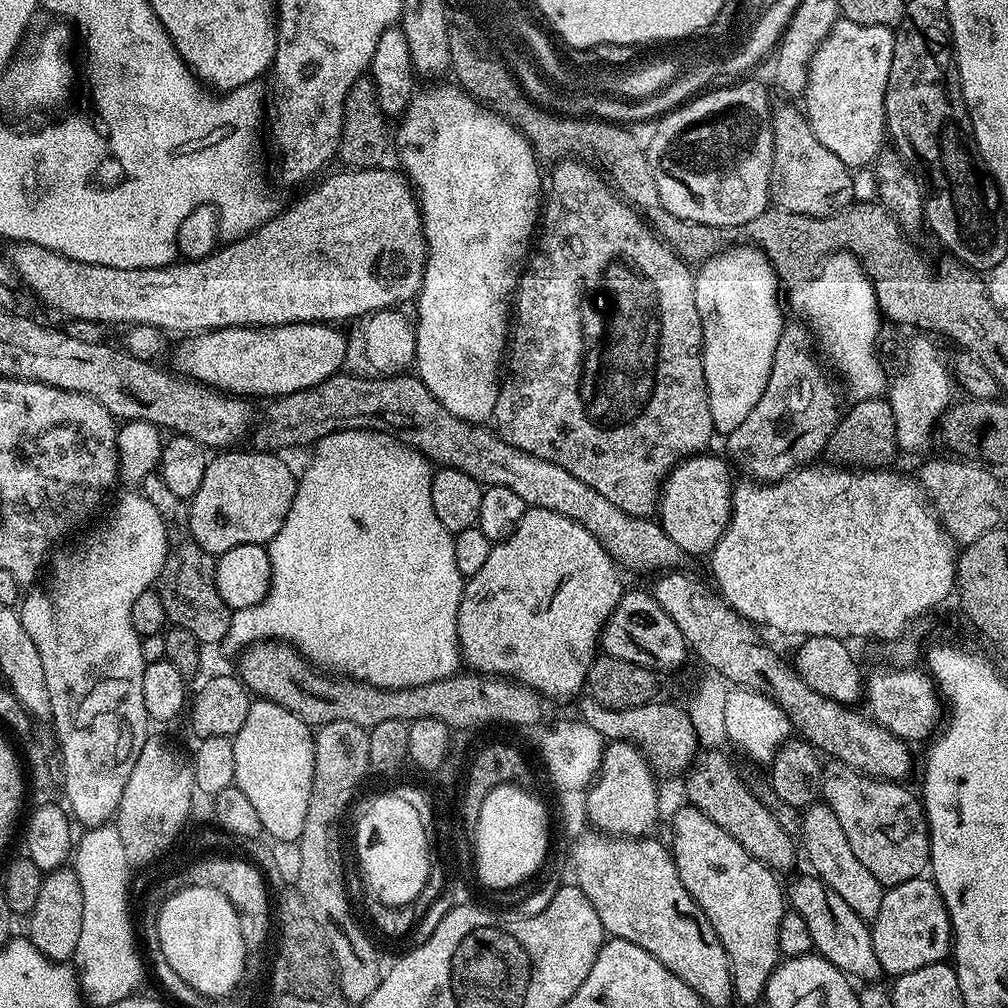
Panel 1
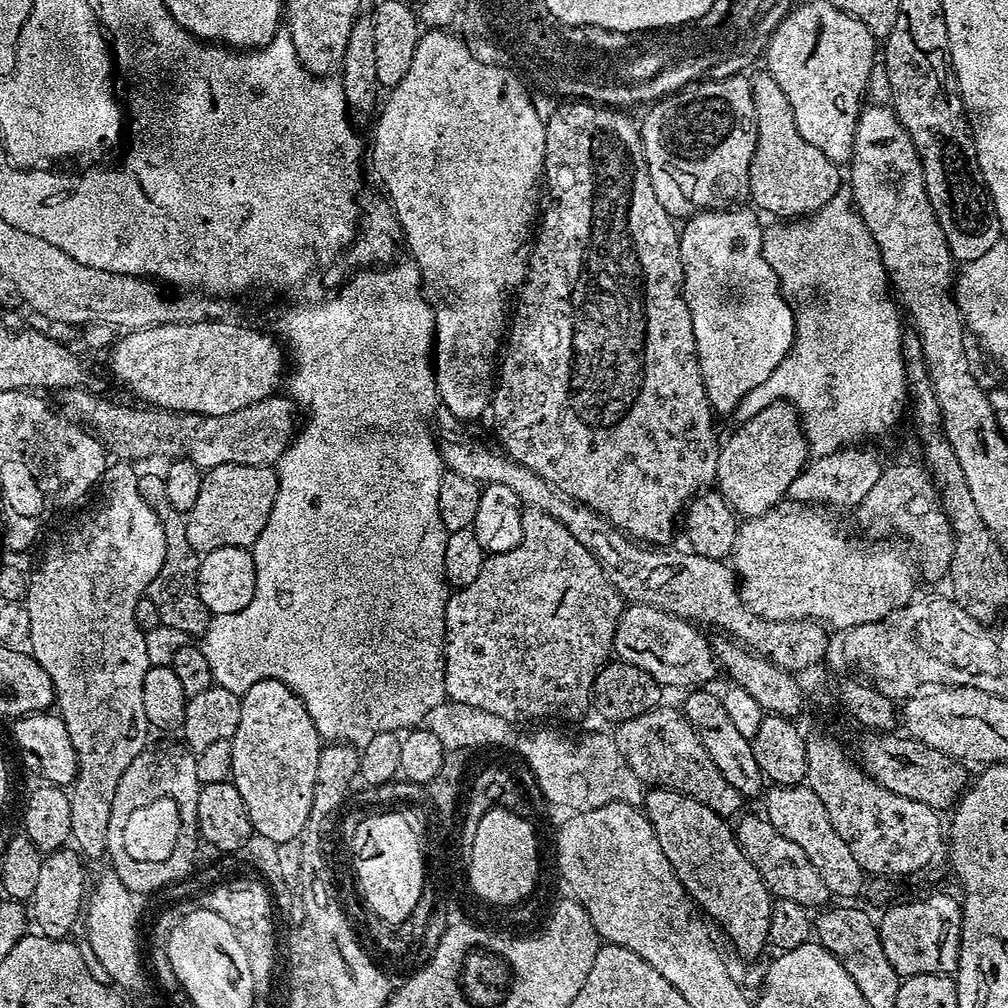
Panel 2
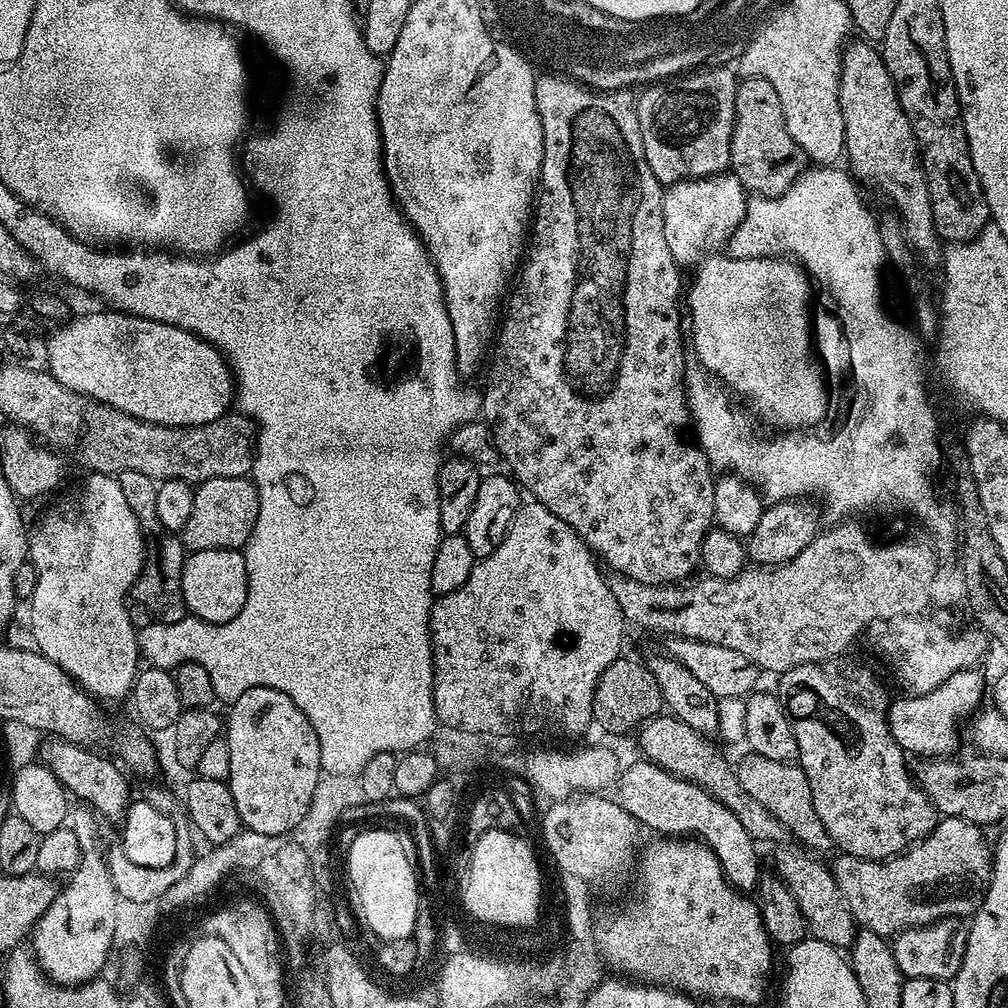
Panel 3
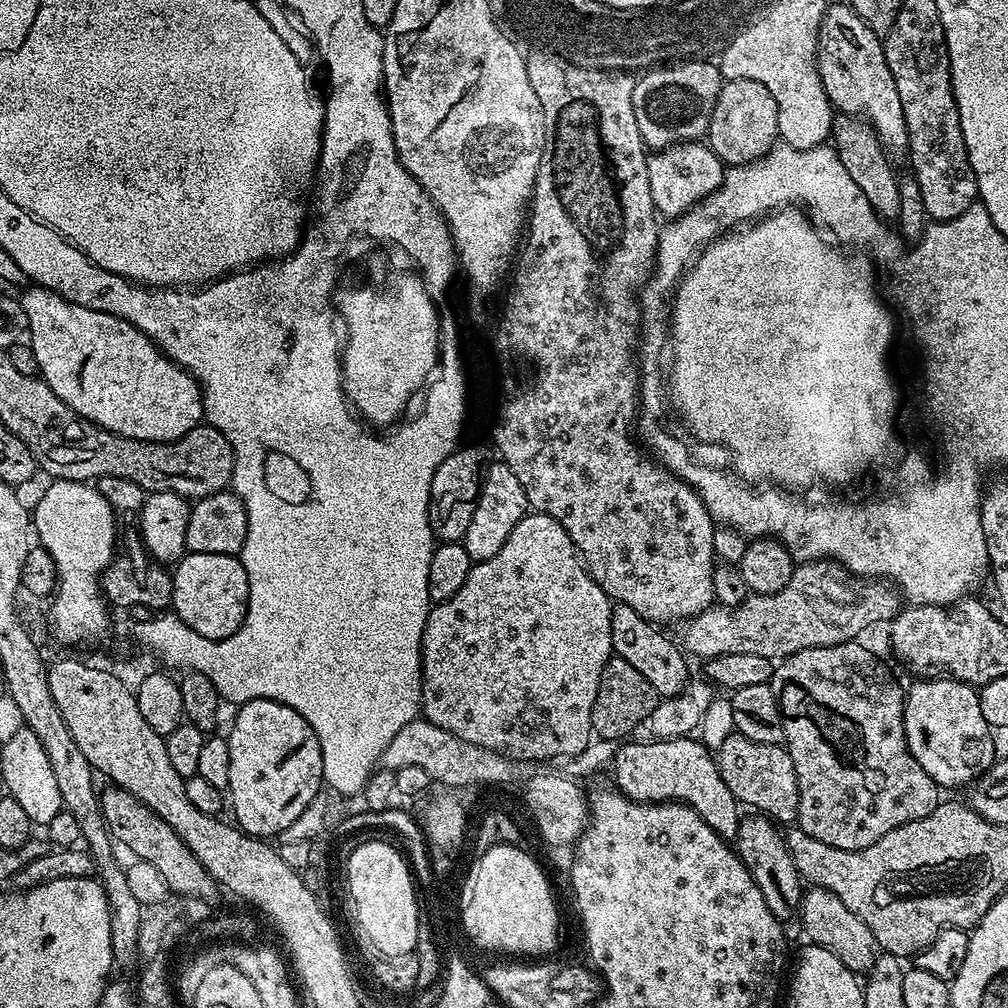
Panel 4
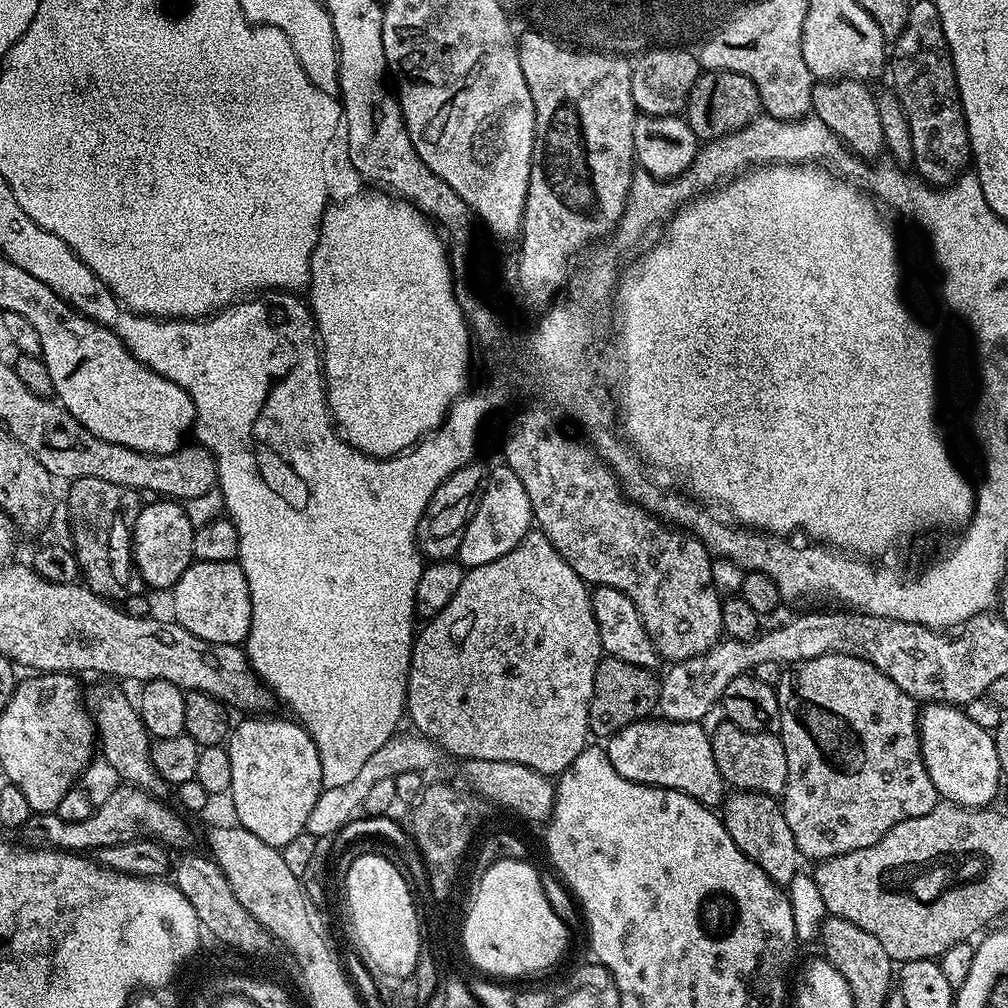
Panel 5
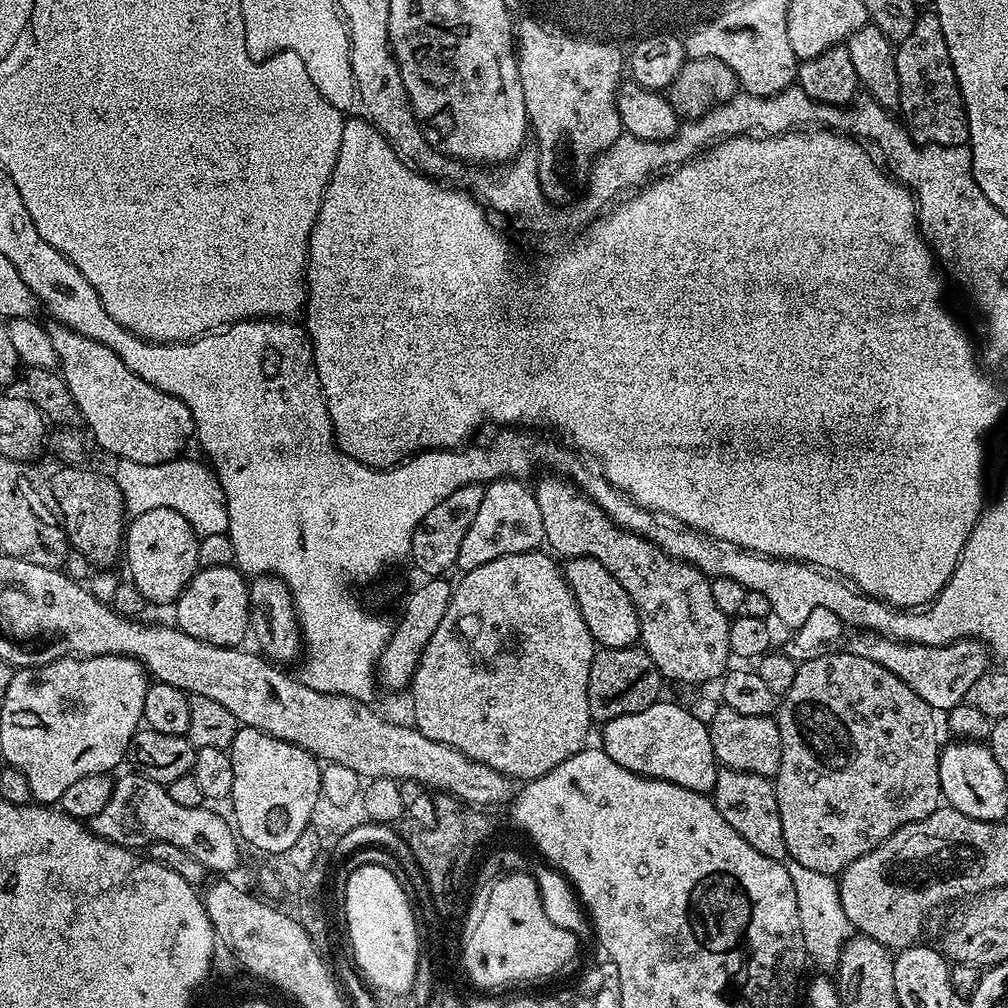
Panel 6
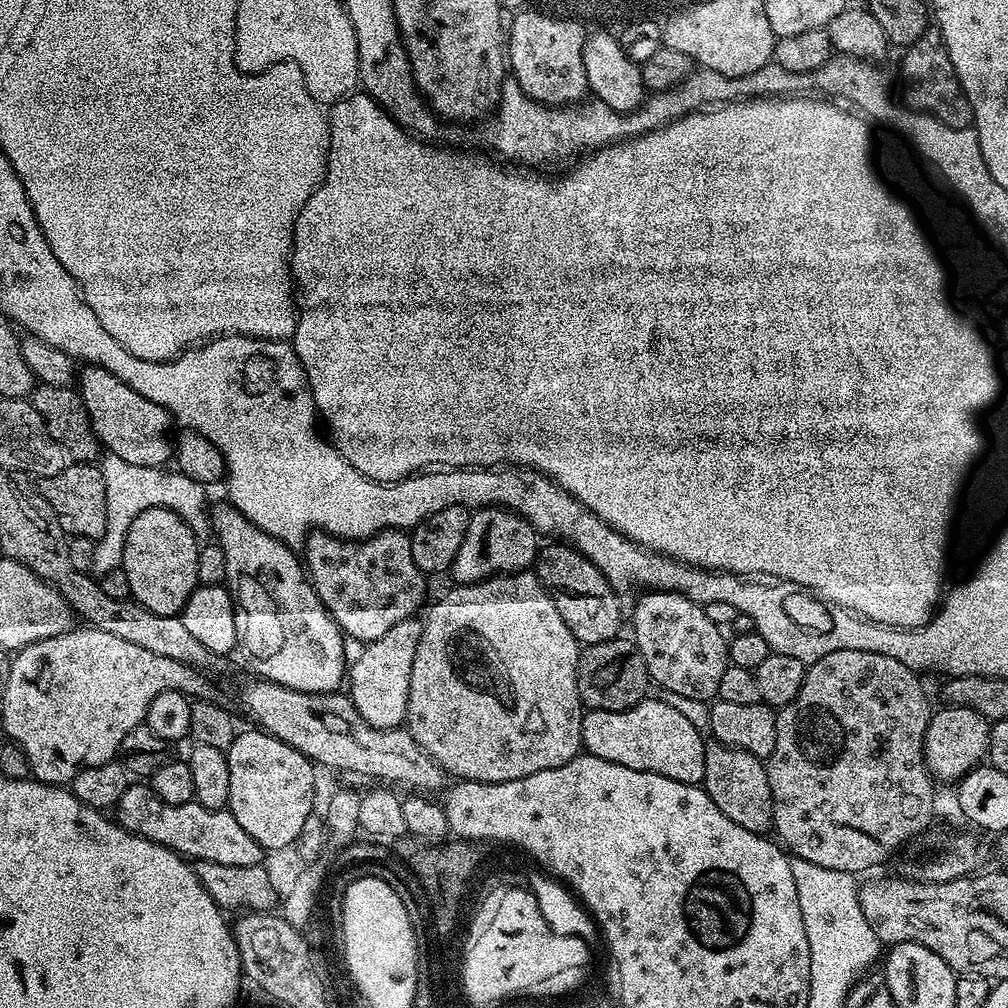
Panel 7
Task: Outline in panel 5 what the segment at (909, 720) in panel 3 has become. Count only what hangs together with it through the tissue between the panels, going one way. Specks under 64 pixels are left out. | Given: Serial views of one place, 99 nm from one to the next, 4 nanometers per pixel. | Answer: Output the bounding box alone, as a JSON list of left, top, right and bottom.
[918,703,1002,808]

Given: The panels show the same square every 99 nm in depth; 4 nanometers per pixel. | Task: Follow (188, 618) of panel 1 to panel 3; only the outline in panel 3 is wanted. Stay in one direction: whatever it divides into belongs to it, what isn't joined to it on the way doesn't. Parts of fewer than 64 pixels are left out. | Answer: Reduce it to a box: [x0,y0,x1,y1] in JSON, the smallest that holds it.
[118,470,188,624]

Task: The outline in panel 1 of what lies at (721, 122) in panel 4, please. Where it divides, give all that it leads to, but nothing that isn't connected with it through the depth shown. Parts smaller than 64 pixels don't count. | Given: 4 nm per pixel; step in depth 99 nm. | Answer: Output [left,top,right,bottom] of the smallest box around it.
[769,105,855,217]

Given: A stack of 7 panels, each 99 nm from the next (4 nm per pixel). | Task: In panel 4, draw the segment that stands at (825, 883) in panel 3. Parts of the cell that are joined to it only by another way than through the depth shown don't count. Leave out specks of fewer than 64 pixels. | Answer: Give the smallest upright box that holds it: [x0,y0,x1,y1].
[798,887,878,974]

